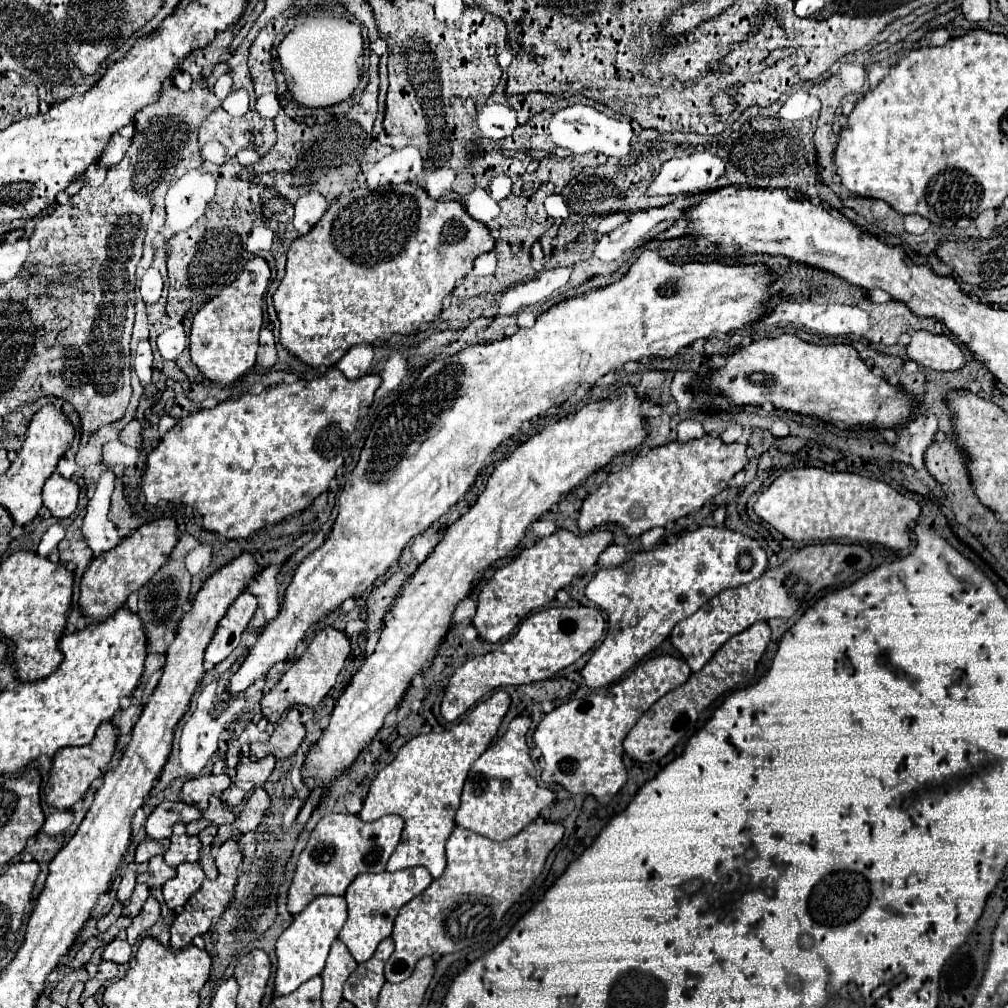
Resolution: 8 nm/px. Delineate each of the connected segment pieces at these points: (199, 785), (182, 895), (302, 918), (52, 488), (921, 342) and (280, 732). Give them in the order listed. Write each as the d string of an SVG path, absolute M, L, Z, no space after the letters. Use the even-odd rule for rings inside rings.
M226 773L220 775L202 775L188 779L182 787L182 801L196 805L200 811L208 807L210 795L222 795L230 787L230 777Z
M182 863L182 865L178 865L176 871L178 871L178 875L164 883L162 895L170 909L180 911L184 907L184 903L200 889L206 875L198 863Z
M318 895L302 913L294 917L292 925L278 937L276 943L276 955L278 955L276 979L274 979L276 995L288 995L310 977L322 973L330 945L338 937L344 921L346 921L346 899L332 895Z
M54 471L50 475L50 479L44 483L44 491L42 491L44 505L56 519L66 519L74 513L74 509L78 505L78 495L80 495L78 485L70 479L64 479L58 471Z
M912 331L910 337L912 341L908 343L906 351L912 361L936 371L958 371L966 365L966 355L962 353L962 347L946 335Z
M292 707L286 713L286 719L276 725L272 737L266 743L252 743L250 745L252 757L256 757L256 759L262 759L266 755L274 755L278 759L288 757L300 747L304 735L306 735L306 729L300 721L300 711L296 707Z

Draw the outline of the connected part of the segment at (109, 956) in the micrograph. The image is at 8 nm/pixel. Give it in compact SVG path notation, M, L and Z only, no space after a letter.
M116 937L114 941L110 941L110 943L106 945L106 949L104 949L104 953L102 953L102 959L114 961L114 963L128 963L130 953L132 953L130 943L128 943L126 939Z

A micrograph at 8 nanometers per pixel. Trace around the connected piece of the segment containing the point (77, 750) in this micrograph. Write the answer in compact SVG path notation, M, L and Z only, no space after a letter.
M110 721L102 723L96 731L96 737L92 743L88 745L82 745L82 747L64 747L60 749L56 755L54 755L54 763L52 763L52 771L50 771L50 777L48 777L48 783L44 787L44 797L46 797L46 803L50 807L56 807L56 809L70 809L78 799L84 797L84 793L88 791L90 783L96 779L96 777L102 777L106 771L108 771L108 763L114 755L114 749L116 749L116 741L118 741L118 735L116 735L116 729Z

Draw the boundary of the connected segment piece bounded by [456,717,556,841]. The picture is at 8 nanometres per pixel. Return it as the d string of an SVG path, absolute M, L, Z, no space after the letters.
M516 717L508 725L508 731L490 745L482 757L472 765L462 791L462 803L456 813L456 823L464 829L476 831L488 839L504 841L520 833L532 823L544 807L556 799L556 791L540 787L536 783L536 771L528 755L526 731L530 727L528 717Z

